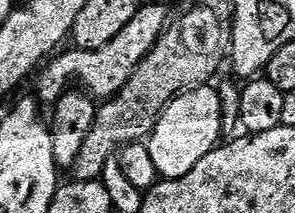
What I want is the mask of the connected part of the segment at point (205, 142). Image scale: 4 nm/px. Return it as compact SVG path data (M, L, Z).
M204 85L187 90L178 95L161 113L153 133L145 143L145 146L149 149L149 157L153 157L153 165L157 169L160 180L185 177L185 173L189 173L189 169L193 169L197 165L197 161L201 161L201 157L205 157L210 151L214 151L220 144L224 134L221 94L218 90L214 91L213 88L214 86Z

